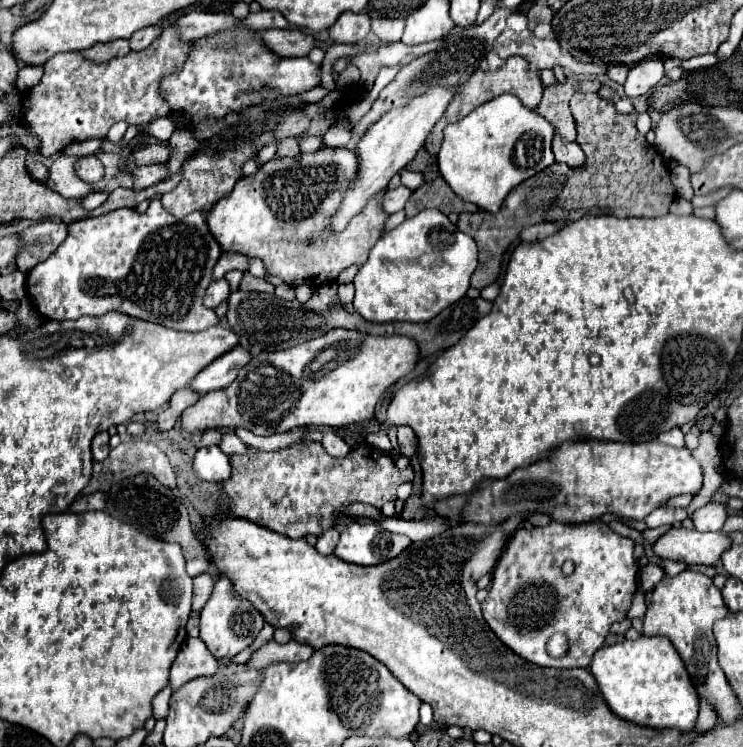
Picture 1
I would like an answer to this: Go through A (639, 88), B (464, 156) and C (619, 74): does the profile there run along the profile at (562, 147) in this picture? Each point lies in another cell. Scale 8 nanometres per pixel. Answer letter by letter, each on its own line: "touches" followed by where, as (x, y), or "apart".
A: apart
B: touches (551, 148)
C: apart

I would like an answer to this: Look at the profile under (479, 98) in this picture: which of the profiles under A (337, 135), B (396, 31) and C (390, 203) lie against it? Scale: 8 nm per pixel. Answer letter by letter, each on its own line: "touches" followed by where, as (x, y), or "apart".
A: apart
B: apart
C: apart

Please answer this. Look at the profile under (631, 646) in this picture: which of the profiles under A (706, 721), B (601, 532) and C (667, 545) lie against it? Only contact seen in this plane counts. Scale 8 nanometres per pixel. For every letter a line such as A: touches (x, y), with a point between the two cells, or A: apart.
A: touches (698, 713)
B: touches (596, 651)
C: apart

